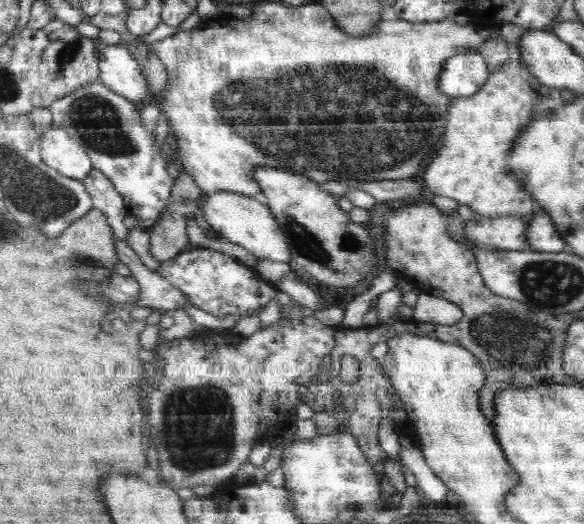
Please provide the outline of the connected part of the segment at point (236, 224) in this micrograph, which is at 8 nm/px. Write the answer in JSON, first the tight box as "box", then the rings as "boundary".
{"box":[195,191,291,262],"boundary":[[[227,191],[206,193],[206,195],[207,197],[202,201],[195,201],[205,222],[212,230],[219,232],[220,236],[229,242],[245,246],[252,255],[259,259],[275,262],[291,260],[289,244],[286,243],[285,236],[282,235],[279,222],[275,221],[273,212],[270,211],[263,199]]]}

